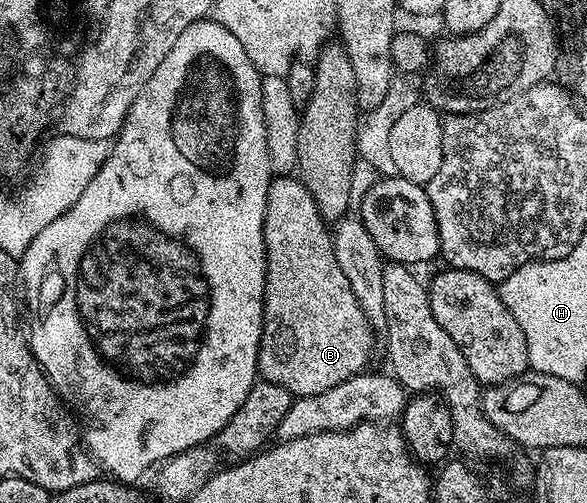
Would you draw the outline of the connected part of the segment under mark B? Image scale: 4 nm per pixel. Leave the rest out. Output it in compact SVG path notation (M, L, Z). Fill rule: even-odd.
M273 178L266 197L266 221L264 222L264 244L266 245L266 289L264 290L264 328L258 349L259 378L266 383L282 385L294 397L326 393L334 385L342 385L350 377L361 374L372 355L374 328L366 313L358 305L346 273L334 257L332 231L329 224L318 213L314 197L299 178Z

